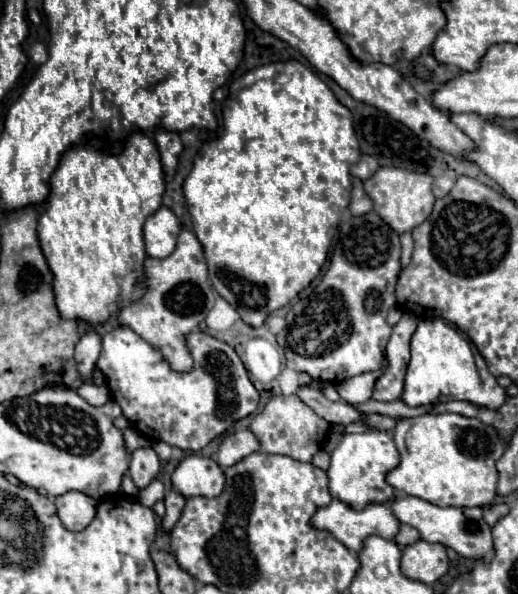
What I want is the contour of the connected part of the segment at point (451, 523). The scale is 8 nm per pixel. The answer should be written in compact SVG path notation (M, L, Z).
M400 494L390 500L390 508L402 524L410 524L412 528L416 528L420 532L420 538L426 542L438 542L448 548L454 548L460 556L466 558L492 558L494 554L490 526L484 522L480 508L442 508L416 496Z

